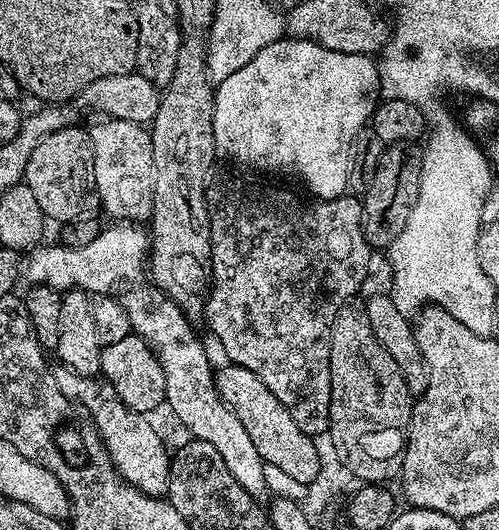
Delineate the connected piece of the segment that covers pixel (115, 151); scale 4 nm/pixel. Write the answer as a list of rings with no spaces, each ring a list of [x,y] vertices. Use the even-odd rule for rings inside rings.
[[[104,117],[95,127],[90,127],[91,147],[93,148],[93,172],[95,173],[95,192],[97,202],[103,205],[111,220],[143,224],[150,219],[153,208],[153,144],[151,131],[140,123]]]

